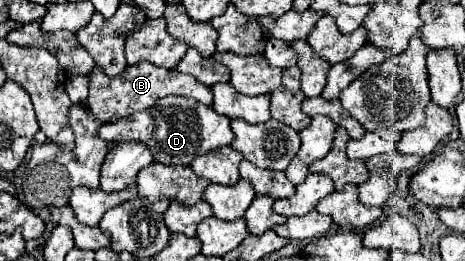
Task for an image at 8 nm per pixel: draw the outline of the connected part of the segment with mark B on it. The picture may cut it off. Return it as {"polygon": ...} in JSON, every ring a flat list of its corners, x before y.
{"polygon":[[136,63,136,65,128,65,124,69,124,73,120,73,114,79,104,77,104,73,98,67,94,67,92,73,90,73,90,93,88,93,88,99,86,99,86,107,92,111,92,115,98,121,114,123,122,117,128,117,130,113,144,111,144,109,152,107,158,99,168,97,168,95,190,97,190,99,200,101,202,105,208,105,208,107,212,105,210,87,204,87,194,77,178,73,176,69,160,69,160,67,150,65,150,63]]}

